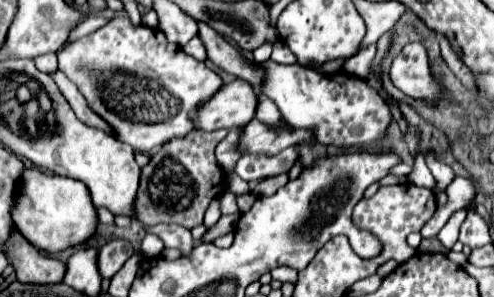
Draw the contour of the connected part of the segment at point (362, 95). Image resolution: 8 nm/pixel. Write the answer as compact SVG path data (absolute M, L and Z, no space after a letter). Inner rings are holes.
M271 59L259 67L263 71L259 91L275 101L289 125L311 131L321 145L349 149L385 139L393 115L385 99L365 79L345 71L317 73L303 65L281 65Z

